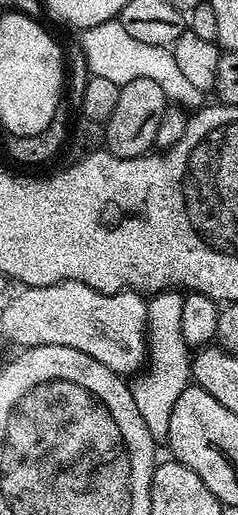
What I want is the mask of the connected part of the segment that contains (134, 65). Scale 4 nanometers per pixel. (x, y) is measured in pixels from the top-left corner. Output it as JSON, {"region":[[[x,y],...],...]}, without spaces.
{"region":[[[102,23],[86,28],[83,35],[83,59],[87,62],[88,72],[97,77],[105,77],[108,81],[125,84],[137,81],[137,77],[149,77],[149,81],[157,81],[172,104],[184,109],[198,109],[204,106],[204,92],[198,91],[181,73],[177,61],[173,57],[171,47],[145,45],[145,41],[137,41],[137,37],[129,37],[125,29],[118,23]]]}

